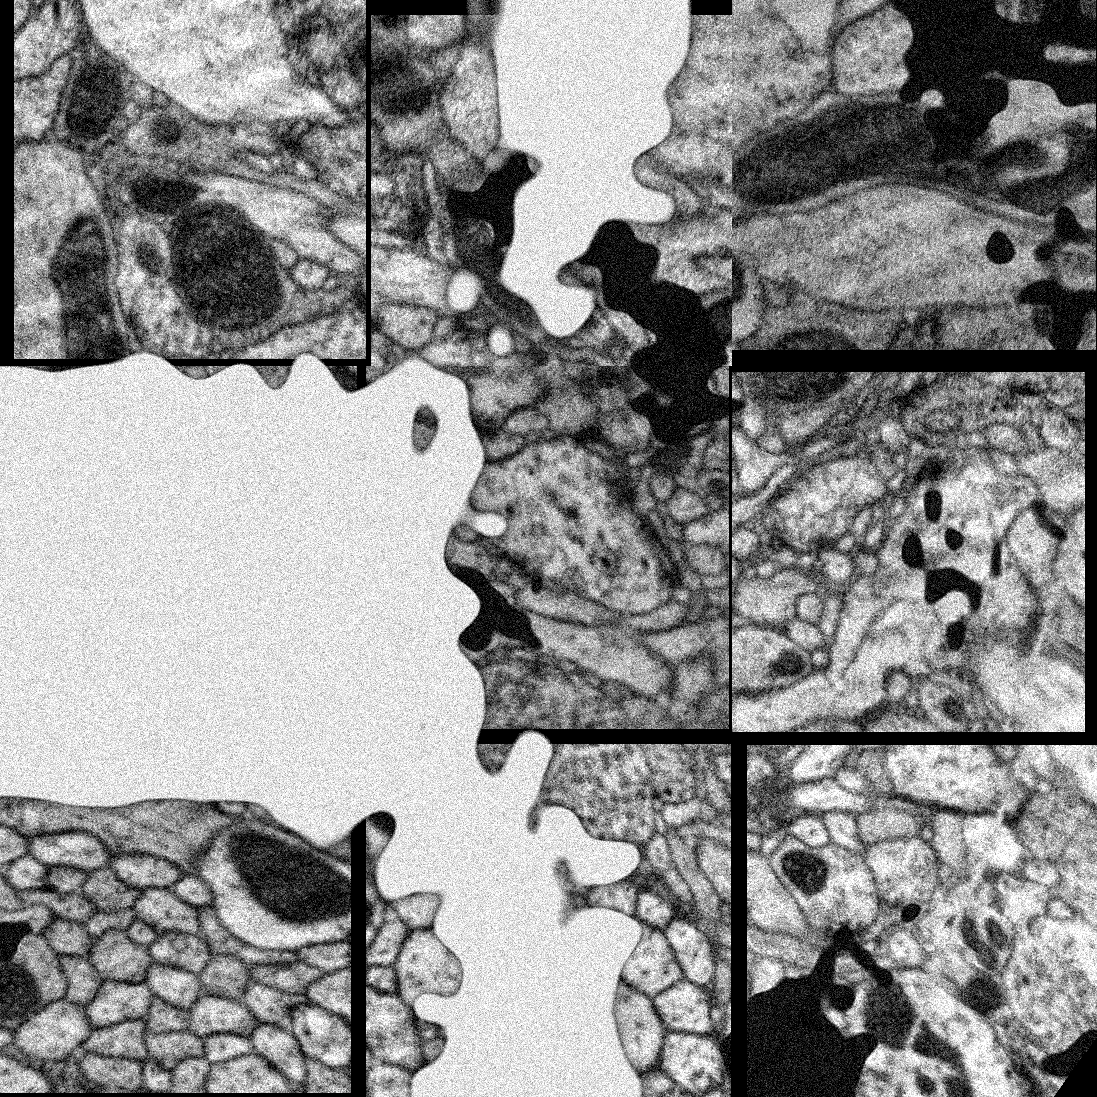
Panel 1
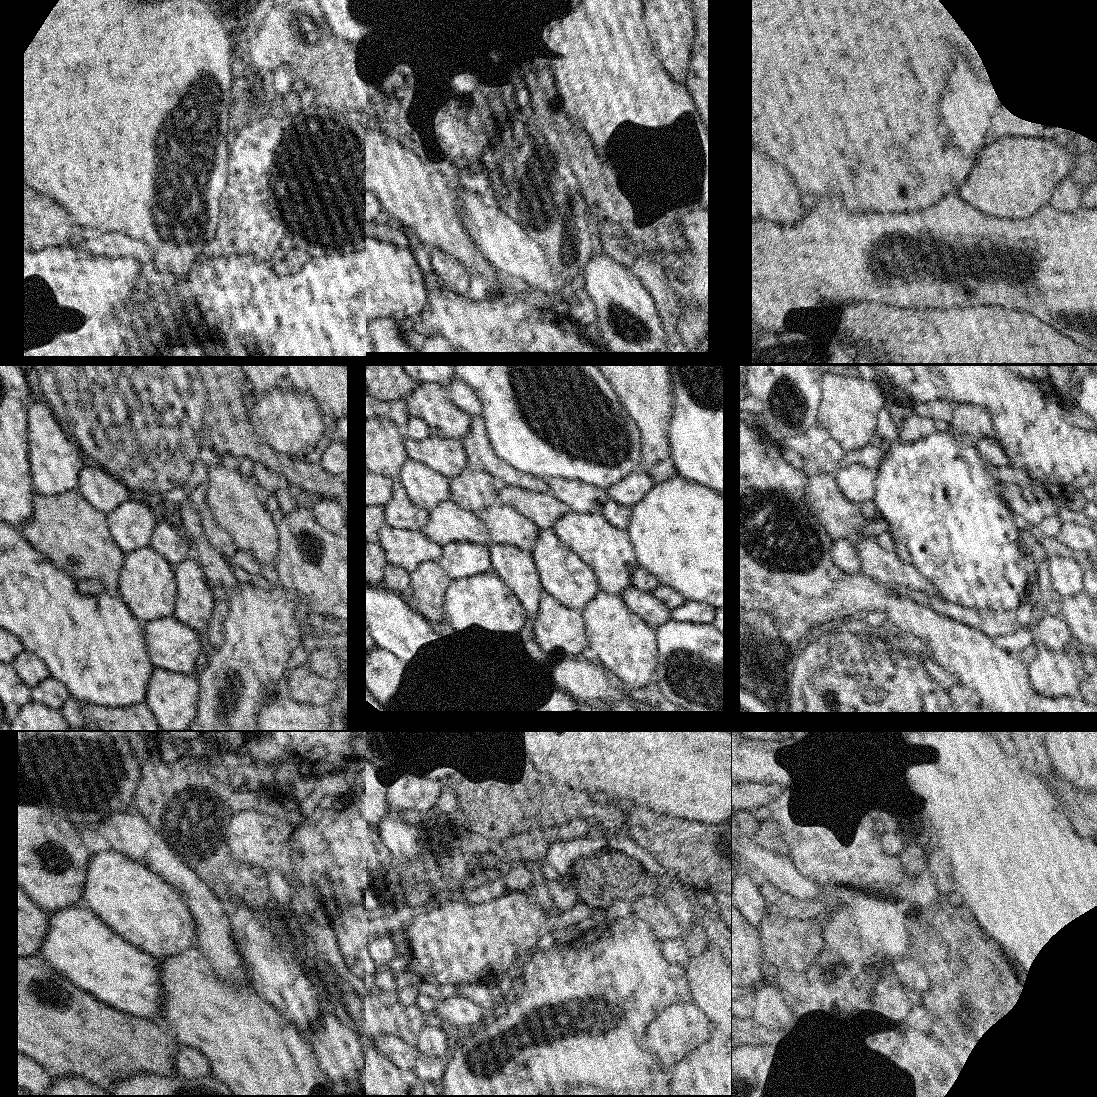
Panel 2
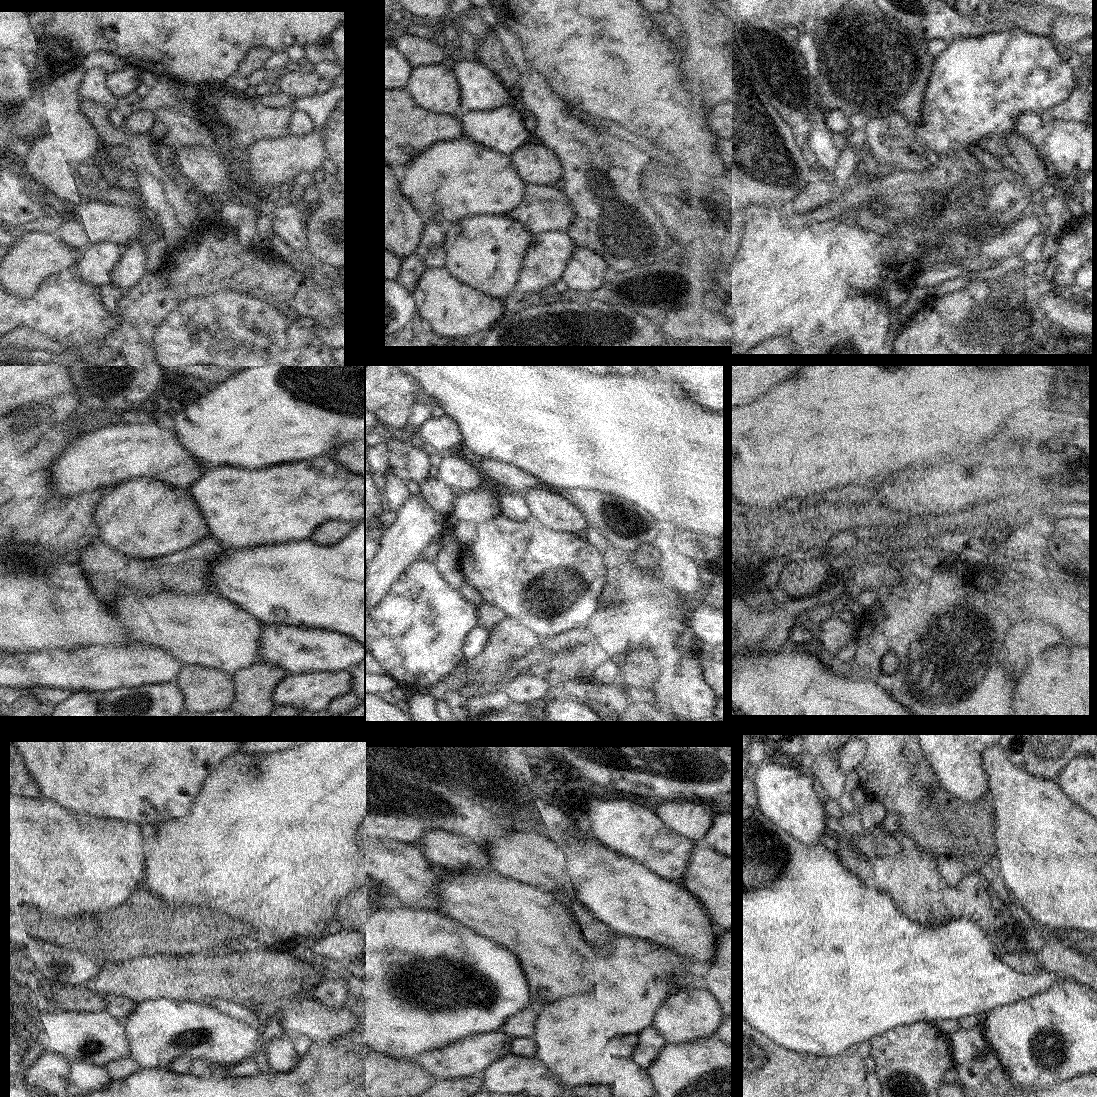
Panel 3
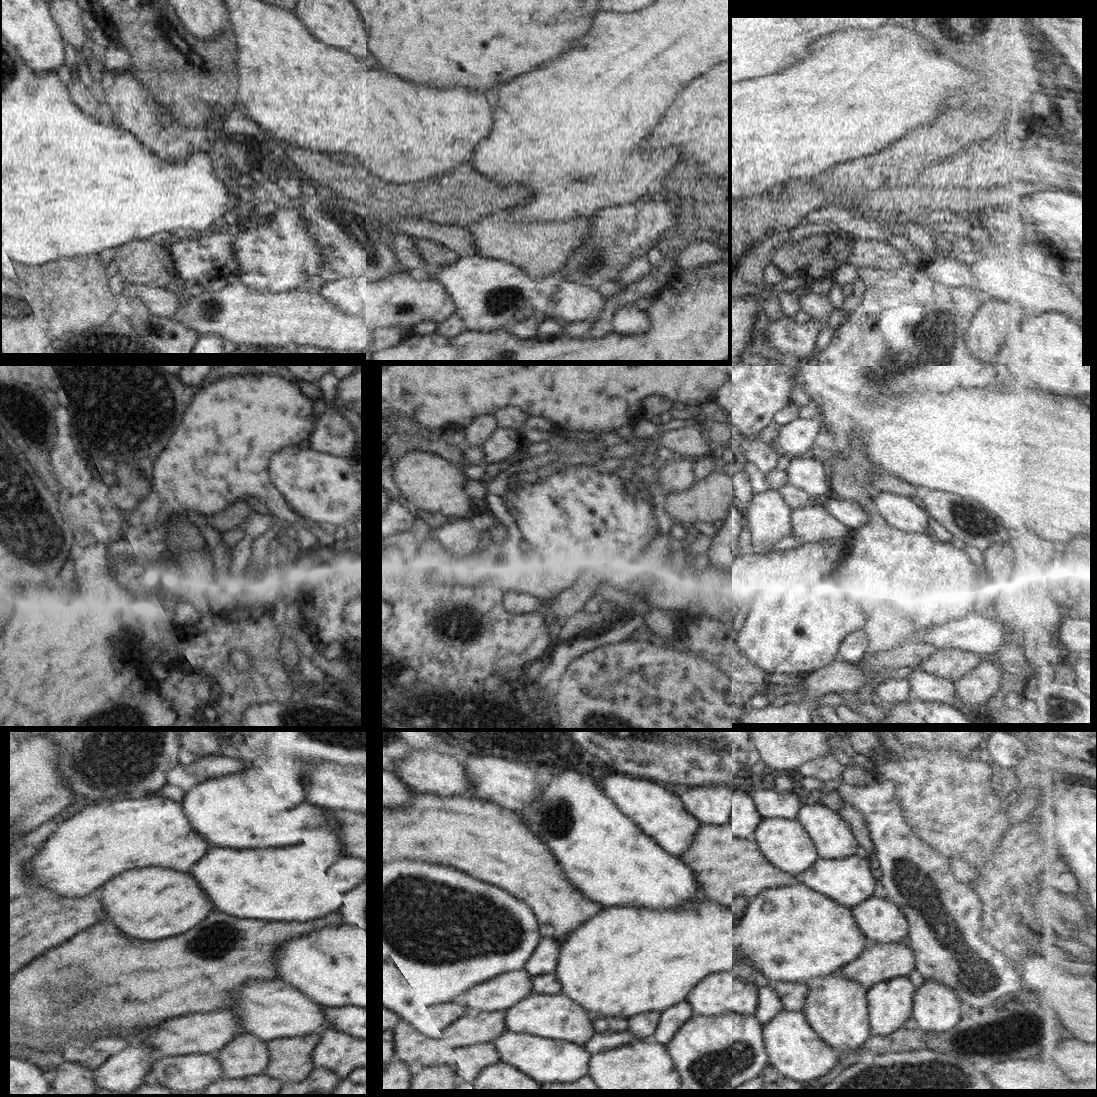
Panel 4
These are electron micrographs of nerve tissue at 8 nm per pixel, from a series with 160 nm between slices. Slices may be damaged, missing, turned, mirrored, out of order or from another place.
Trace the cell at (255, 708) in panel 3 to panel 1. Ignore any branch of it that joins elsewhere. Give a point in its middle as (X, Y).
(106, 892)

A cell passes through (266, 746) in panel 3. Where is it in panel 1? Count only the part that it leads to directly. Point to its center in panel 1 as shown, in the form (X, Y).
(878, 53)

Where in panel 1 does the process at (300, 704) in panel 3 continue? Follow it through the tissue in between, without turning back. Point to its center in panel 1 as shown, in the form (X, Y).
(162, 909)

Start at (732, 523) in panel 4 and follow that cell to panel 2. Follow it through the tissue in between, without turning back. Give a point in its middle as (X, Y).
(1057, 674)

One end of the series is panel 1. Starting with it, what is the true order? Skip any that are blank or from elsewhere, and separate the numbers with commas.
1, 2, 4, 3

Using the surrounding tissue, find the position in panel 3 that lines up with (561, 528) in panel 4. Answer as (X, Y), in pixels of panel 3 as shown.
(172, 172)

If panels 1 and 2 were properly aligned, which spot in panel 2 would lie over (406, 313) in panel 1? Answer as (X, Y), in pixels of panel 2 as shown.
(453, 253)

